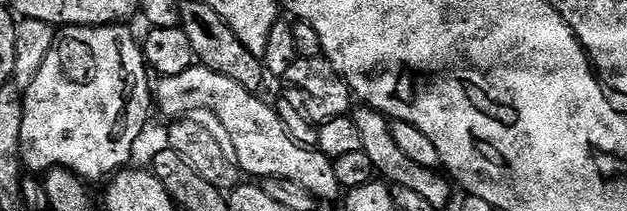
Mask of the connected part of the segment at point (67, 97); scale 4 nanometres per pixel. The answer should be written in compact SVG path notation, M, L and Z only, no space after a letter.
M126 24L71 26L56 38L56 49L48 52L36 80L25 87L24 128L20 128L20 152L27 171L70 170L87 183L105 183L131 165L134 145L152 114L152 79L143 47Z

